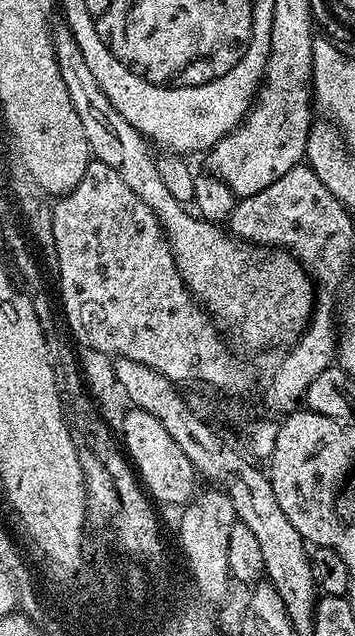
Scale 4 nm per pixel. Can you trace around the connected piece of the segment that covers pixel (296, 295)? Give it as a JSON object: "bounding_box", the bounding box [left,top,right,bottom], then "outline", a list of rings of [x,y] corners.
{"bounding_box":[51,23,317,351],"outline":[[[65,23],[52,24],[51,42],[53,43],[53,53],[57,59],[57,67],[61,71],[61,79],[65,83],[65,91],[69,91],[69,99],[73,99],[73,107],[81,119],[81,128],[85,130],[85,139],[89,139],[92,158],[105,163],[105,167],[113,167],[113,171],[117,171],[117,175],[121,175],[121,180],[129,186],[129,191],[133,191],[133,195],[137,195],[147,204],[149,211],[153,211],[164,235],[167,236],[171,254],[177,263],[177,271],[191,296],[211,314],[220,330],[226,331],[228,334],[231,332],[241,344],[248,345],[253,349],[252,351],[279,347],[282,346],[279,345],[282,341],[294,342],[310,322],[315,307],[317,290],[307,270],[286,249],[264,247],[253,245],[249,241],[241,241],[216,222],[205,221],[191,211],[186,213],[185,205],[173,198],[172,193],[165,187],[160,172],[157,171],[156,154],[151,154],[152,142],[148,141],[146,137],[142,137],[137,131],[137,127],[132,127],[117,112],[117,107],[113,107],[113,103],[109,103],[109,95],[105,95],[105,91],[101,91],[101,83],[97,83],[93,71],[89,71],[89,63],[85,63],[85,55],[81,55],[81,43],[77,43],[71,28]]]}

